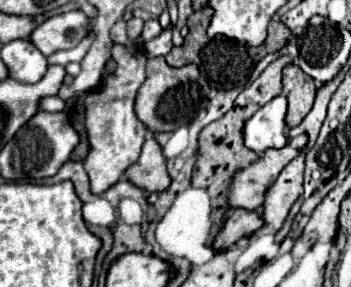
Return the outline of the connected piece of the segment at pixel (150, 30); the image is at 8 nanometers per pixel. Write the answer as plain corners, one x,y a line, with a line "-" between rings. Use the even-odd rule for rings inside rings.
148,20
148,22
144,24
144,30
142,30
144,42
150,42
152,38
156,38
156,36
160,36
160,34
162,34
162,26
160,26
158,20

